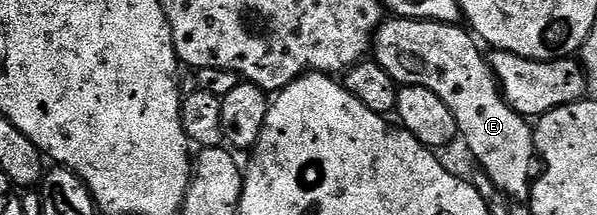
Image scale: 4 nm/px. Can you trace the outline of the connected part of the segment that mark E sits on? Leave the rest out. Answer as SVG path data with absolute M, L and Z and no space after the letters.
M398 16L390 20L382 20L371 46L372 56L381 64L383 71L387 71L387 75L391 75L391 79L395 79L398 86L414 85L427 87L427 91L435 91L435 95L439 95L439 99L447 103L451 115L455 115L460 140L465 140L466 147L473 152L474 159L485 168L485 173L493 180L494 187L502 189L509 197L528 198L535 180L535 129L505 101L500 82L494 75L484 50L482 53L479 49L480 44L474 34L460 24Z

